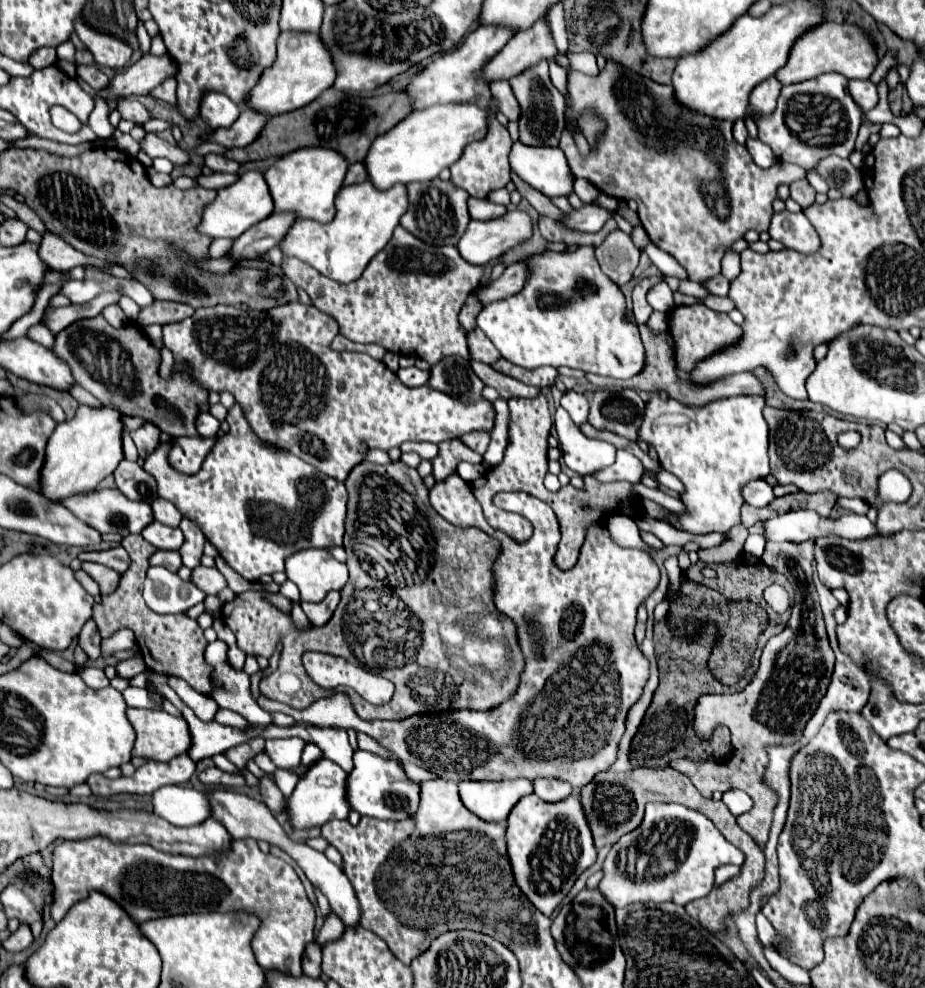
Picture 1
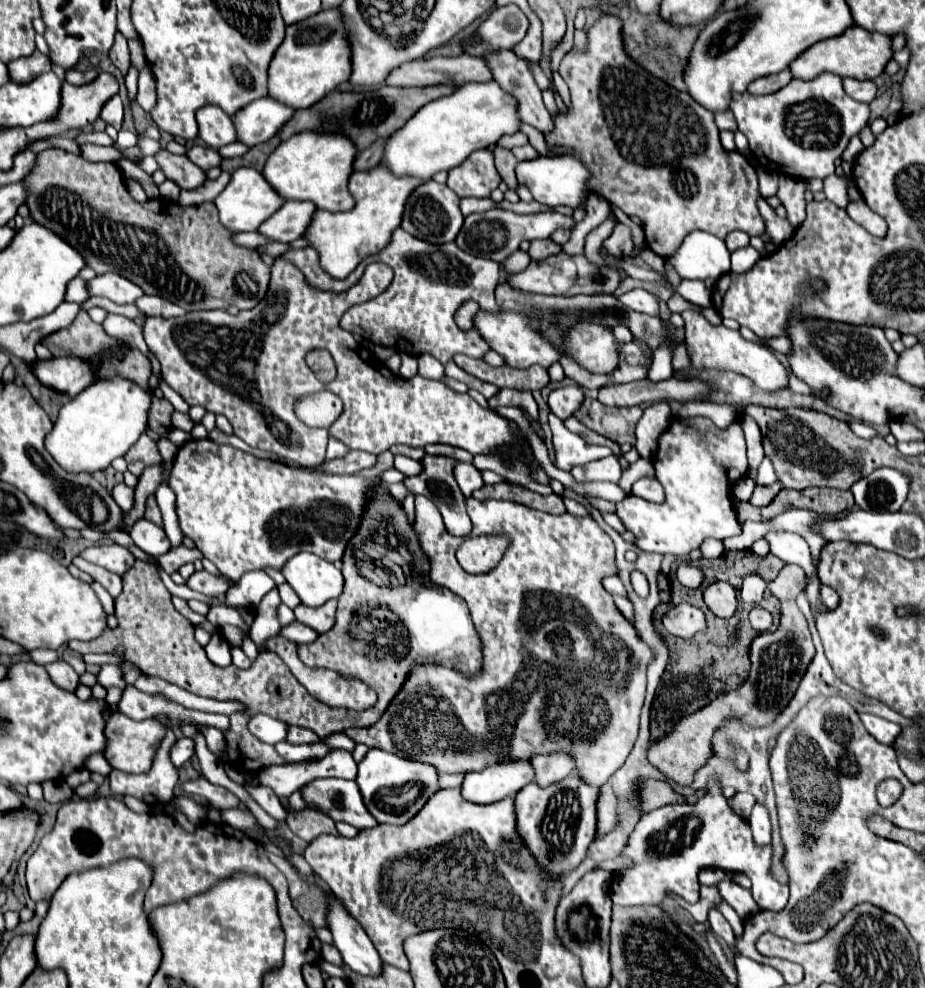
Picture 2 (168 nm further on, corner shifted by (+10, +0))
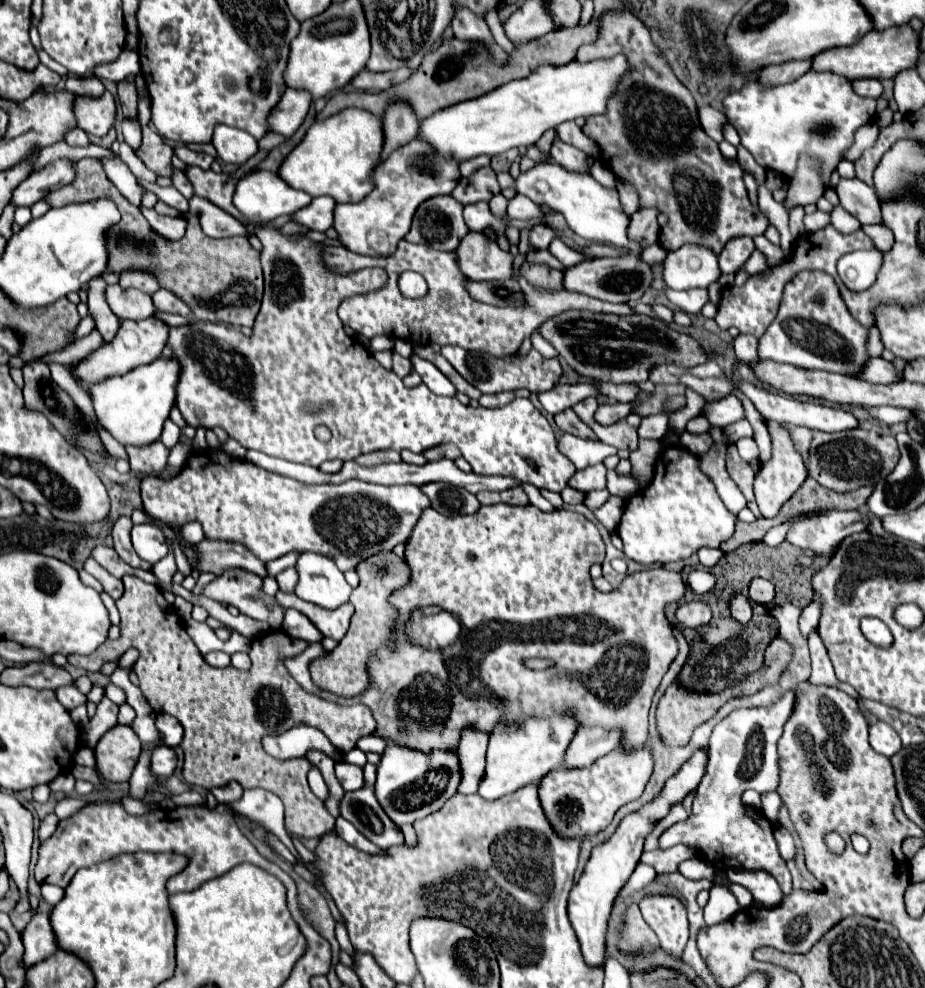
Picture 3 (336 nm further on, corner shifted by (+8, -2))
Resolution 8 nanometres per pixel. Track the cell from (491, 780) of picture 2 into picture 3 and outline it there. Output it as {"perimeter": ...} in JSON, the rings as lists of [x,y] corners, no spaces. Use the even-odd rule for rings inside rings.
{"perimeter":[[[572,716],[558,718],[528,718],[522,726],[498,724],[490,734],[488,756],[486,756],[486,772],[478,784],[478,794],[484,800],[496,800],[518,788],[542,780],[550,770],[558,768],[562,762],[562,754],[576,734],[576,722]]]}

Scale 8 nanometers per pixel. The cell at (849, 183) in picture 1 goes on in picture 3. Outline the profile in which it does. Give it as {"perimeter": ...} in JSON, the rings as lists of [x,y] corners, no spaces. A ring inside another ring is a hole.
{"perimeter":[[[840,204],[834,206],[834,210],[830,212],[830,216],[832,216],[832,226],[834,226],[836,230],[844,232],[844,234],[854,232],[854,230],[860,230],[860,226],[862,226],[862,224],[860,224],[856,218],[852,218]]]}

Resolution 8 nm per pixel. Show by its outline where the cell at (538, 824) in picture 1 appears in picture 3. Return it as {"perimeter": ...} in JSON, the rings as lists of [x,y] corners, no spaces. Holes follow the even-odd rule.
{"perimeter":[[[648,748],[634,752],[612,750],[610,754],[596,760],[590,768],[562,770],[556,768],[544,776],[538,784],[540,806],[550,820],[554,832],[562,838],[590,838],[604,830],[616,810],[628,802],[634,802],[644,792],[644,786],[652,774],[652,756]]]}

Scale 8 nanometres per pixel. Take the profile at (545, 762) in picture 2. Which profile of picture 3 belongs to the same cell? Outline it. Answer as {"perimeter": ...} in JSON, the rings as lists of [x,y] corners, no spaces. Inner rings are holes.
{"perimeter":[[[582,728],[562,756],[562,768],[588,768],[600,756],[612,752],[620,744],[620,732],[604,728]]]}

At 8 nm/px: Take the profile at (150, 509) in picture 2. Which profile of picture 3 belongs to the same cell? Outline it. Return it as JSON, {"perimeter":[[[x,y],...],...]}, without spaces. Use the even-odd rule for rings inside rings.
{"perimeter":[[[156,440],[150,446],[144,446],[144,448],[128,446],[126,454],[128,454],[128,460],[130,460],[132,472],[140,476],[138,480],[142,480],[144,476],[156,478],[166,468],[170,450],[160,440]]]}

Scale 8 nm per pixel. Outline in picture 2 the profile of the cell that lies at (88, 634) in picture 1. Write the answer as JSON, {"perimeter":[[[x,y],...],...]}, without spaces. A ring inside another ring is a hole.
{"perimeter":[[[68,650],[68,652],[64,652],[64,660],[66,660],[74,670],[76,670],[76,674],[80,674],[80,676],[82,676],[82,674],[86,672],[86,664],[84,664],[82,656],[78,656],[76,652],[70,652],[70,650]]]}

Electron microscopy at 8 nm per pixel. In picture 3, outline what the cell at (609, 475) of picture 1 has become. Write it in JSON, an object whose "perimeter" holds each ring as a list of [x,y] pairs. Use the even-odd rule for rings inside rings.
{"perimeter":[[[594,464],[594,466],[588,466],[584,470],[578,470],[570,480],[568,484],[576,490],[582,490],[582,492],[592,492],[592,490],[604,490],[606,488],[606,466],[604,464]]]}

